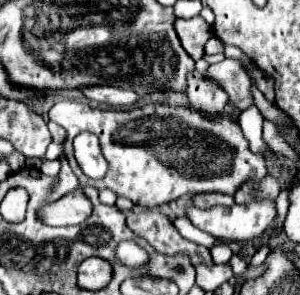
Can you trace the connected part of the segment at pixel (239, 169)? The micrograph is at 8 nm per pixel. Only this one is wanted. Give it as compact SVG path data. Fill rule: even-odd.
M57 102L49 110L49 118L67 130L65 156L81 188L109 188L143 208L167 204L183 194L235 194L243 182L259 180L267 174L265 158L249 150L237 120L231 120L227 114L211 118L193 106L171 104L145 104L129 112L105 112L81 102ZM79 132L93 132L99 138L103 156L109 162L103 180L87 178L77 166L71 144Z

